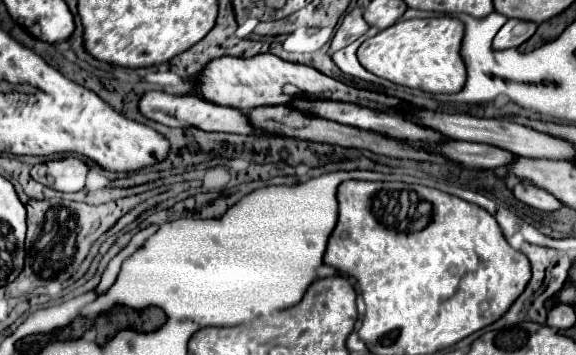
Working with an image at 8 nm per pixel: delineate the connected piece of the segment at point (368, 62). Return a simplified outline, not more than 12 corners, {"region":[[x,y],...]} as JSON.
{"region":[[455,17],[397,21],[361,43],[367,71],[427,93],[465,85]]}

